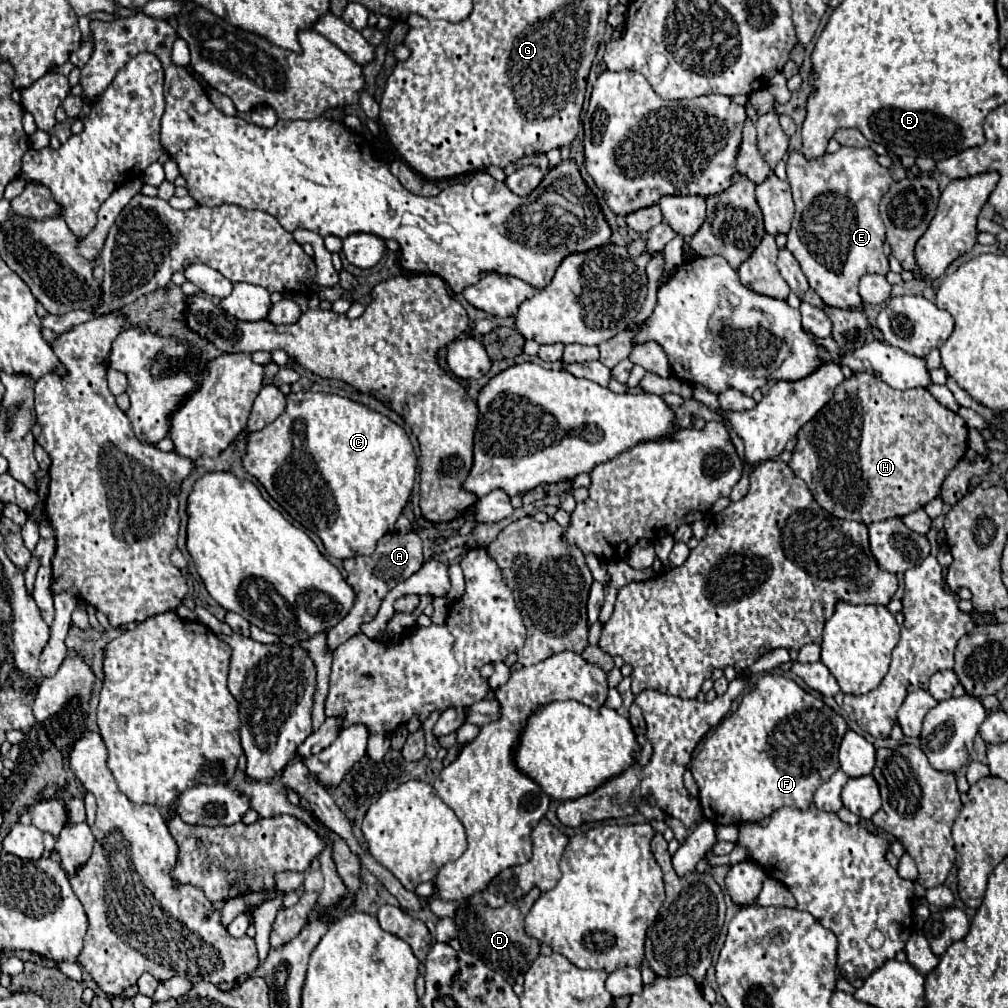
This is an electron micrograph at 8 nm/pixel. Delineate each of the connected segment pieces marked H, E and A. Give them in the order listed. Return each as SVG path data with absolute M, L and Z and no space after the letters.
M854 372L850 378L846 378L842 384L838 384L838 390L834 390L834 398L810 422L806 422L806 426L802 426L802 430L798 430L796 436L798 436L798 442L796 442L796 448L794 448L792 458L788 462L788 466L794 470L794 474L800 476L806 482L812 496L816 498L816 502L824 510L828 510L830 514L834 514L842 520L856 520L856 522L862 522L866 526L870 526L872 522L888 520L888 518L902 518L902 516L914 512L914 510L924 508L930 500L934 500L940 494L940 486L942 486L944 478L958 464L958 460L966 454L966 446L968 446L968 426L966 426L966 422L956 412L942 406L926 388L894 390L886 382L882 382L878 376L866 374L866 372Z
M846 148L808 160L802 152L790 152L788 182L792 186L796 214L786 234L786 248L798 260L808 284L836 308L862 306L858 282L864 274L888 274L884 256L884 222L878 214L880 198L892 184L890 170L876 162L872 148Z
M390 532L390 534L386 534L386 536L382 536L378 540L378 546L376 546L374 554L346 558L344 560L344 570L348 574L346 582L352 586L352 590L356 594L356 602L354 602L350 614L346 618L342 618L338 622L338 626L332 626L328 630L328 646L330 646L330 650L334 650L342 642L346 642L354 634L358 634L360 632L360 624L368 622L368 620L372 620L376 616L384 596L398 582L410 578L422 566L422 562L424 562L424 558L422 558L422 540L420 540L420 536L416 532L408 532L408 534Z

